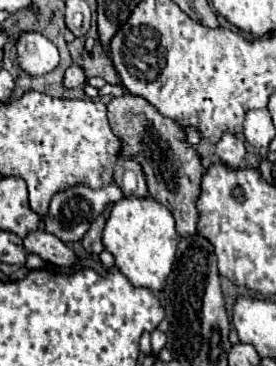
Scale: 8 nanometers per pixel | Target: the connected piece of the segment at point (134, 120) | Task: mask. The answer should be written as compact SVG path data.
M134 96L112 98L108 104L108 122L114 136L120 140L118 156L130 158L142 166L148 194L174 214L178 234L194 234L200 220L198 198L204 166L186 134L182 134L170 118L158 114L158 110L154 110L144 98Z

